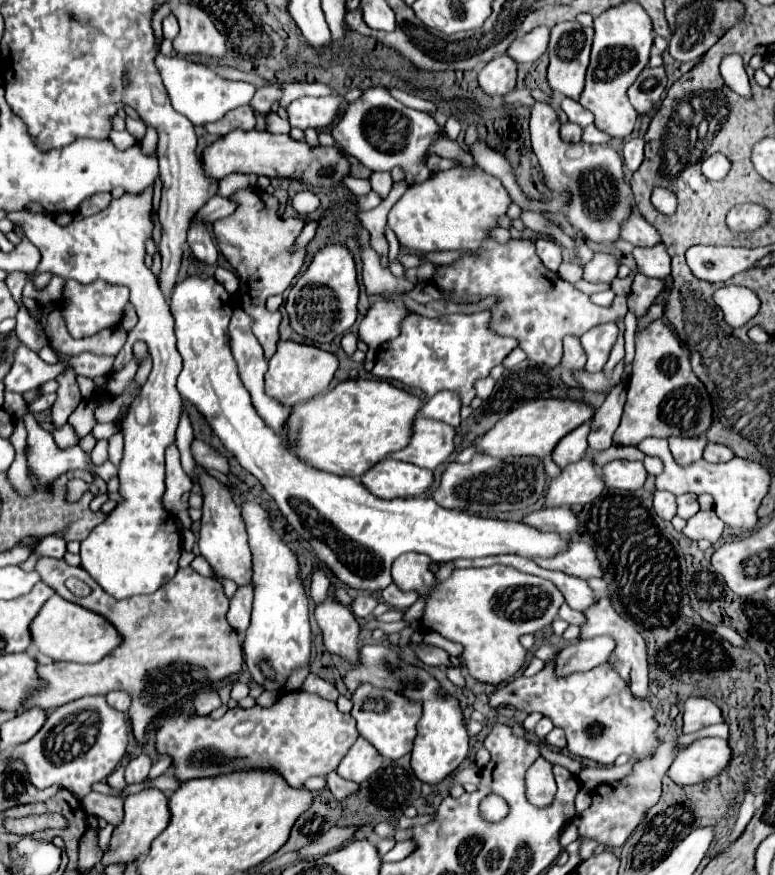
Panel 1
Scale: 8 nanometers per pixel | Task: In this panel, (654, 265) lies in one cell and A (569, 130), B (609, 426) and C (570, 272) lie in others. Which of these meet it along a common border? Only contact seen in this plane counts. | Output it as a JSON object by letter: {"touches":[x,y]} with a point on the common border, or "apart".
{"A":"apart","B":"apart","C":"apart"}

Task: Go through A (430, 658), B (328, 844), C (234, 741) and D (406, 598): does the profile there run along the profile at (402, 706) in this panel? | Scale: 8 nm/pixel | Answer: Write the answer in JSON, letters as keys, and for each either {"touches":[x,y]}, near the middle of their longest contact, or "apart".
{"A":"apart","B":"apart","C":{"touches":[355,724]},"D":"apart"}

